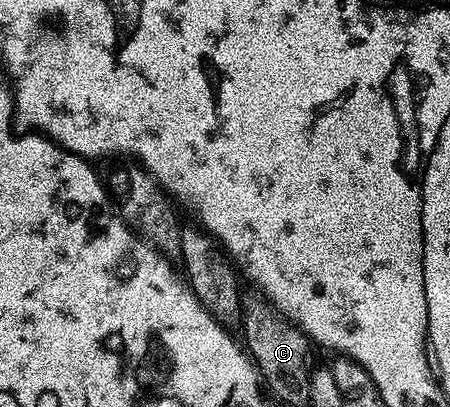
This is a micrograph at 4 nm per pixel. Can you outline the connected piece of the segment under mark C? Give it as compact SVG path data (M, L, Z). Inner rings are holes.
M245 292L242 297L243 344L246 346L247 352L253 361L256 359L260 360L264 372L271 376L271 381L274 382L276 390L282 391L286 389L286 381L299 383L305 378L306 372L310 370L310 364L308 364L310 339L297 325L293 325L273 305L265 301L259 292L248 292Z

